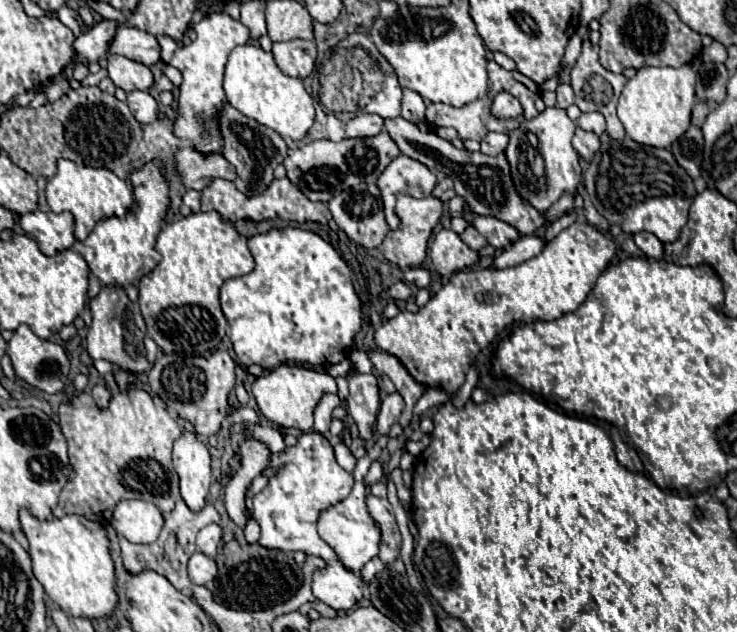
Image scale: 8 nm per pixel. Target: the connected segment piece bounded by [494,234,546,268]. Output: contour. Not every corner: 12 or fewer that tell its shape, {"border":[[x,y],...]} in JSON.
{"border":[[522,236],[494,258],[496,268],[522,264],[538,256],[546,238]]}

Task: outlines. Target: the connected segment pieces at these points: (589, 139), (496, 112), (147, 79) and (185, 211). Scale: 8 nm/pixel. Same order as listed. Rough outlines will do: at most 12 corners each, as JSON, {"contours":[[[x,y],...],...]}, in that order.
{"contours":[[[576,130],[572,146],[584,162],[590,162],[600,148],[592,132]],[[498,92],[490,114],[512,120],[522,114],[522,104],[510,92]],[[116,54],[108,56],[108,76],[118,88],[148,92],[148,66]],[[188,190],[180,214],[190,216],[200,210],[200,192]]]}

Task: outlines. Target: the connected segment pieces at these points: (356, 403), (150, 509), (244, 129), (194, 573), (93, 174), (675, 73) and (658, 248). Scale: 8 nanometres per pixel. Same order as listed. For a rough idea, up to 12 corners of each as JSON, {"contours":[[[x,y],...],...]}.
{"contours":[[[378,378],[348,380],[348,412],[360,438],[374,436],[380,410]],[[122,500],[112,526],[134,544],[152,544],[162,512],[144,500]],[[222,110],[224,158],[246,196],[270,186],[288,156],[282,136]],[[194,552],[188,562],[192,584],[204,586],[218,574],[216,562]],[[58,160],[46,186],[52,212],[74,214],[76,240],[124,218],[128,182],[104,168]],[[696,64],[640,68],[624,86],[626,136],[670,148],[690,126]],[[638,232],[634,242],[648,258],[664,258],[654,234]]]}

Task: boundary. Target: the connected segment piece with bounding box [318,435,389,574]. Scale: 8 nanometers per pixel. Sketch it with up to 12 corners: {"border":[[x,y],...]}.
{"border":[[380,436],[352,473],[346,500],[322,512],[320,538],[354,574],[378,556],[380,528],[363,478],[386,447]]}

